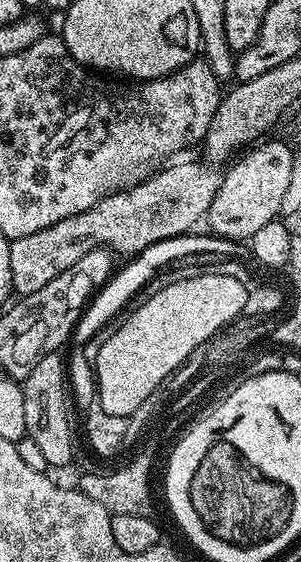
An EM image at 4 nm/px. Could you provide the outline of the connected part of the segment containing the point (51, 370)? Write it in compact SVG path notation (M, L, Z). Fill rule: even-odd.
M59 352L43 353L37 364L33 364L33 372L22 379L21 387L25 402L26 437L37 443L37 448L45 455L48 467L69 465L75 454L75 434L71 431L68 363L64 355L59 355Z

